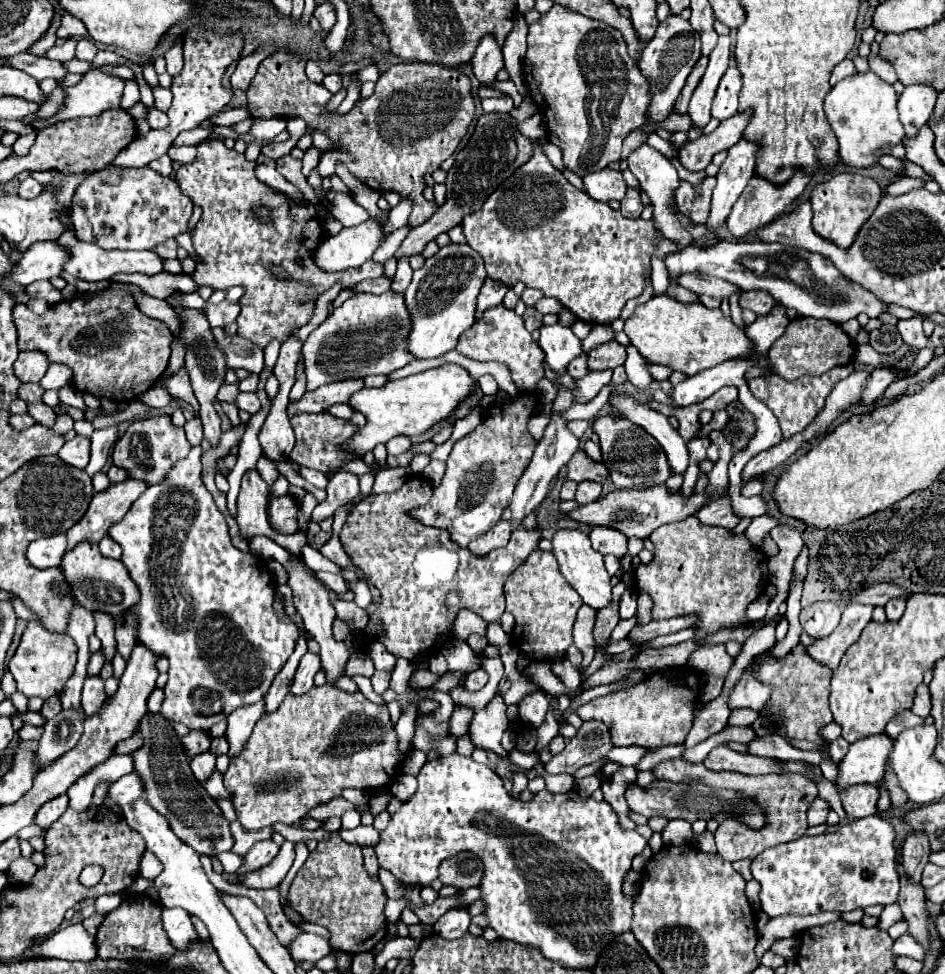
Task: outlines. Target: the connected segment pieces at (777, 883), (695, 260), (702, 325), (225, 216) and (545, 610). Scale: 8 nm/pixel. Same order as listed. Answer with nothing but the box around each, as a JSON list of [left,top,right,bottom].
[[751,816,899,918],[665,240,887,324],[623,294,751,376],[175,138,385,350],[505,548,581,662]]

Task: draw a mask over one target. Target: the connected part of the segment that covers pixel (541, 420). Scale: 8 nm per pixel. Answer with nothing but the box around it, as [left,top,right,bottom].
[527,416,547,440]

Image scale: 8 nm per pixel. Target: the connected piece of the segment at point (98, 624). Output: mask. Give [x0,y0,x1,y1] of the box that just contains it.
[93,612,115,660]

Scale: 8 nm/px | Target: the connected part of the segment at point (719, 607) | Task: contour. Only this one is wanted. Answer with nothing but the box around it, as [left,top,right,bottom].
[633,516,767,638]

